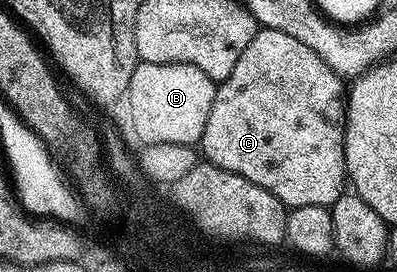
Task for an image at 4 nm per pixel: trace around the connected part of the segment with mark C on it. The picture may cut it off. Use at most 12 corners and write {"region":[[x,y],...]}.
{"region":[[259,28],[215,88],[209,164],[290,209],[348,189],[346,97]]}

